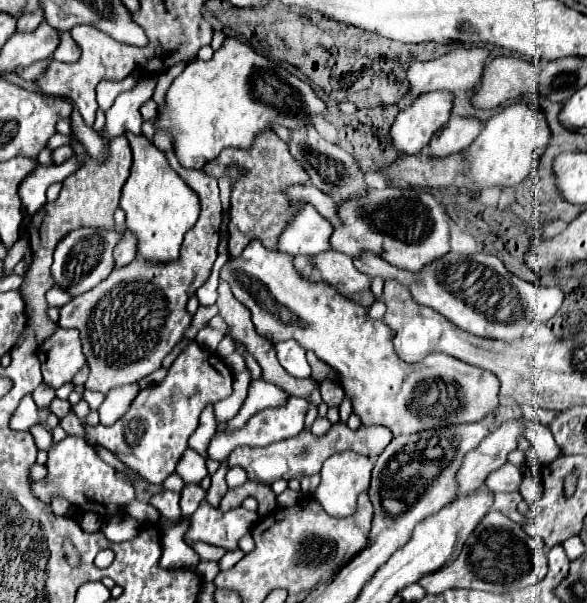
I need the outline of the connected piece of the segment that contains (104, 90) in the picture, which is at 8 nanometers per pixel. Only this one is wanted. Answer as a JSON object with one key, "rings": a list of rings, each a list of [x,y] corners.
{"rings":[[[131,75],[127,77],[125,81],[121,83],[111,83],[111,81],[103,81],[97,85],[97,103],[99,103],[99,109],[105,113],[113,105],[115,97],[123,91],[129,91],[133,85],[137,83],[137,77]]]}

